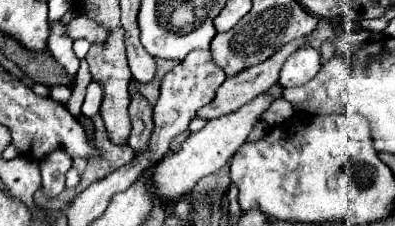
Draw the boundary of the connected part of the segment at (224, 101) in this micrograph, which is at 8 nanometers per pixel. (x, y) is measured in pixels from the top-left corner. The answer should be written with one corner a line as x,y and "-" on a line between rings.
296,38
296,40
292,40
286,46
282,46
266,62
250,66
248,70
242,70
234,78
226,80
218,88
216,98
210,104
206,104
198,112
198,116
206,118
206,120
212,120
212,118
218,118
220,114
230,114
230,112
238,110
240,106
244,106
246,102
250,102
252,98
256,98
258,94
268,92
278,82
278,74
280,74
280,68
284,64
284,60
292,52
296,52
306,40
308,38

